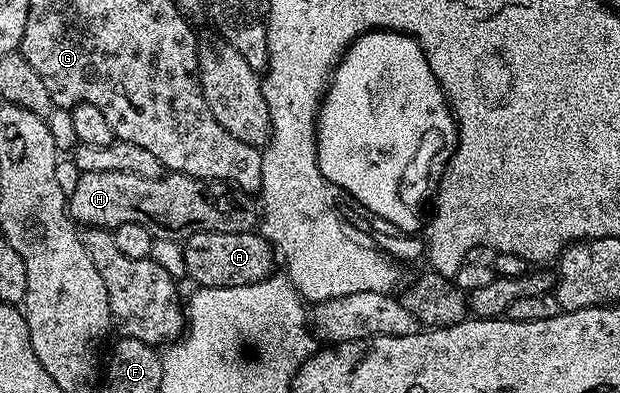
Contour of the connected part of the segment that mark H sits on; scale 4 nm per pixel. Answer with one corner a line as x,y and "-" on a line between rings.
89,171
81,173
77,187
67,197
67,212
72,221
93,229
116,229
121,223
141,223
154,238
174,241
182,235
225,231
226,233
249,233
258,226
261,216
254,196
236,191
221,181
202,181
184,173
168,172
157,179
145,179
141,175
117,171

